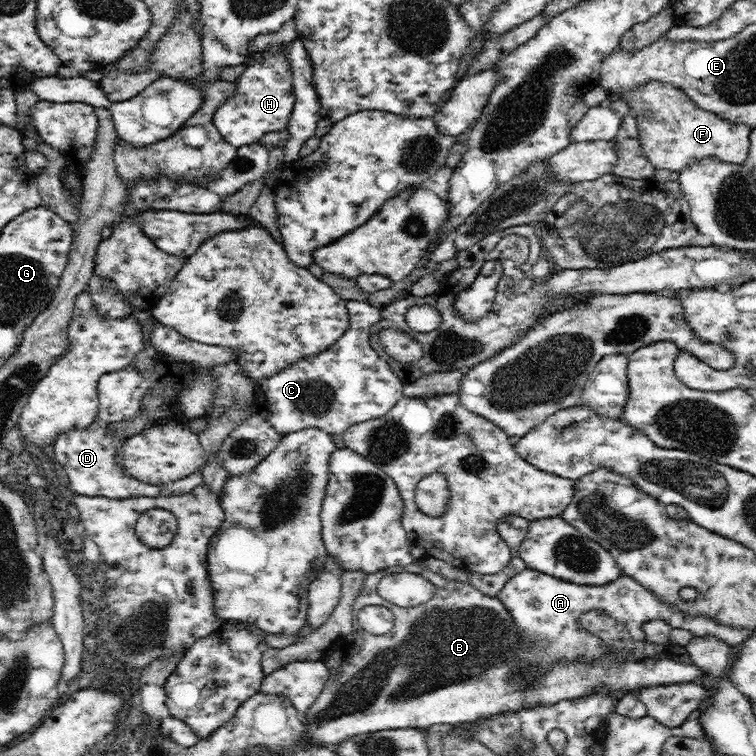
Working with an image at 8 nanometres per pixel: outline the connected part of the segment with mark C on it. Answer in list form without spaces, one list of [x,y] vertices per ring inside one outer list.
[[[347,301],[350,320],[346,332],[324,352],[298,359],[288,368],[255,381],[255,397],[250,406],[253,412],[264,415],[276,432],[281,433],[282,436],[306,428],[318,428],[337,437],[350,426],[384,416],[403,397],[404,381],[398,379],[398,376],[390,369],[391,365],[382,360],[370,346],[368,337],[370,328],[380,320],[381,309],[368,302]]]

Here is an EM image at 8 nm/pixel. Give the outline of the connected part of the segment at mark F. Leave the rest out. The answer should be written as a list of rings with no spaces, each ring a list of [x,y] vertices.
[[[650,80],[644,86],[636,86],[626,94],[616,94],[626,101],[638,126],[638,139],[642,143],[642,155],[650,159],[657,169],[665,168],[676,173],[697,160],[714,157],[730,164],[744,163],[750,152],[750,127],[730,124],[718,115],[702,110],[679,88],[667,82]]]

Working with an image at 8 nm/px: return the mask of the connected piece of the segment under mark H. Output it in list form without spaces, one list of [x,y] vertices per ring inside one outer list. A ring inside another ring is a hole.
[[[282,45],[268,48],[262,62],[247,66],[235,80],[235,91],[220,108],[214,112],[214,127],[221,137],[236,148],[258,142],[268,132],[287,129],[295,94],[292,84],[292,67]]]

